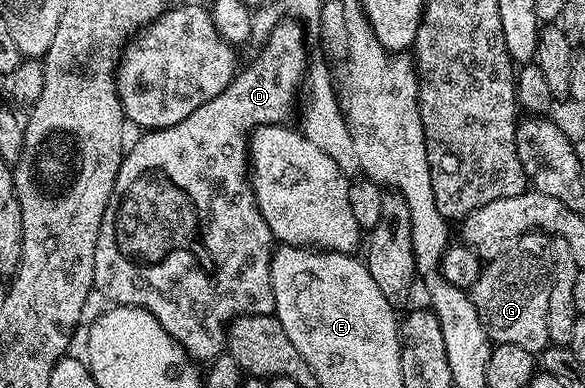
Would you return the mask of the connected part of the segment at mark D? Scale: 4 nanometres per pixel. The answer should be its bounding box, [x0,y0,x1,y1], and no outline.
[94,18,308,362]

